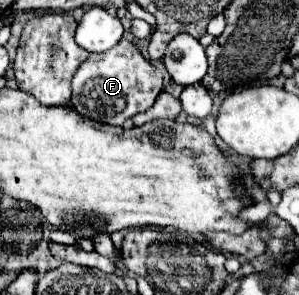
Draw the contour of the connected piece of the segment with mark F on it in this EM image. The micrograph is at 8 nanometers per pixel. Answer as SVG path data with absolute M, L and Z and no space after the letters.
M122 39L116 47L104 53L90 53L72 77L72 107L94 121L122 125L136 113L150 109L162 91L162 73L140 53L140 49Z

